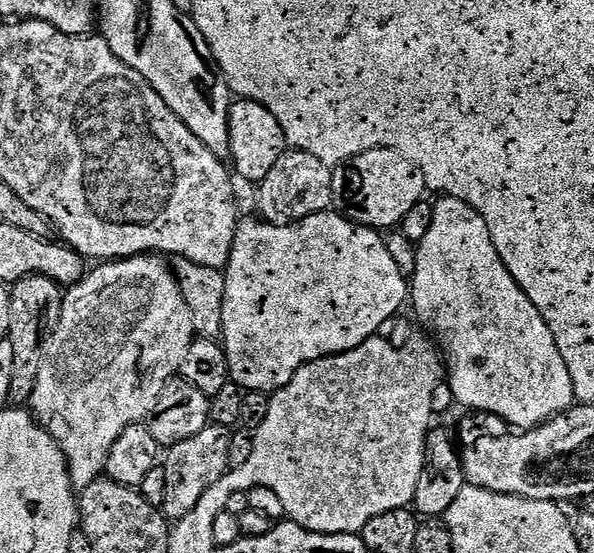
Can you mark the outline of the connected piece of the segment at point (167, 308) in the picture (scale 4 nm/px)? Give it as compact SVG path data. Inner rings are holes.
M143 254L99 263L94 273L91 271L78 284L70 286L61 297L58 321L42 344L28 408L60 445L75 489L86 488L103 475L116 438L128 426L151 415L162 389L173 377L170 375L181 369L190 341L195 339L192 313L178 280L158 260L161 259L155 255Z

